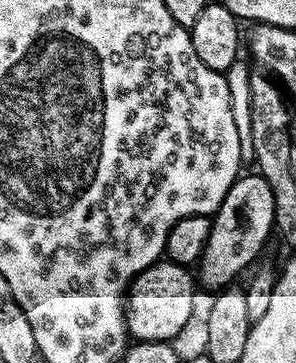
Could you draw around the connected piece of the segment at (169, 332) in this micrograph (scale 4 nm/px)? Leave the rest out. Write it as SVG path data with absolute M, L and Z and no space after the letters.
M168 258L158 259L133 277L124 297L125 327L134 341L172 341L185 328L193 312L195 276L184 264L174 264Z

